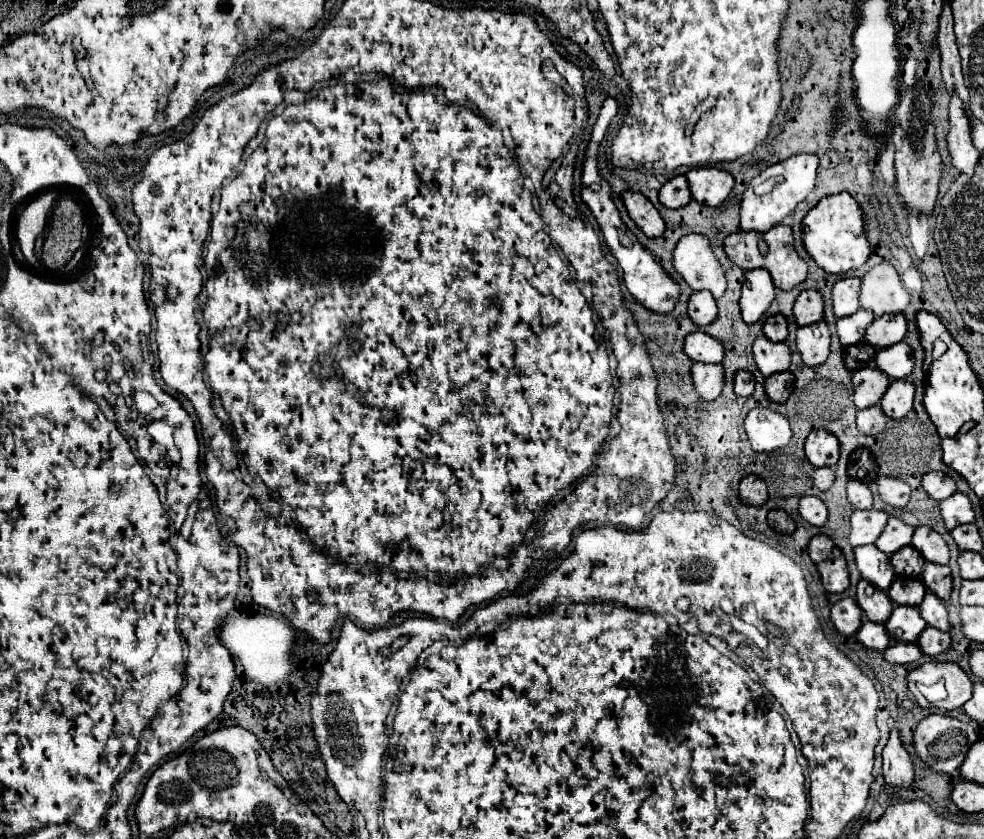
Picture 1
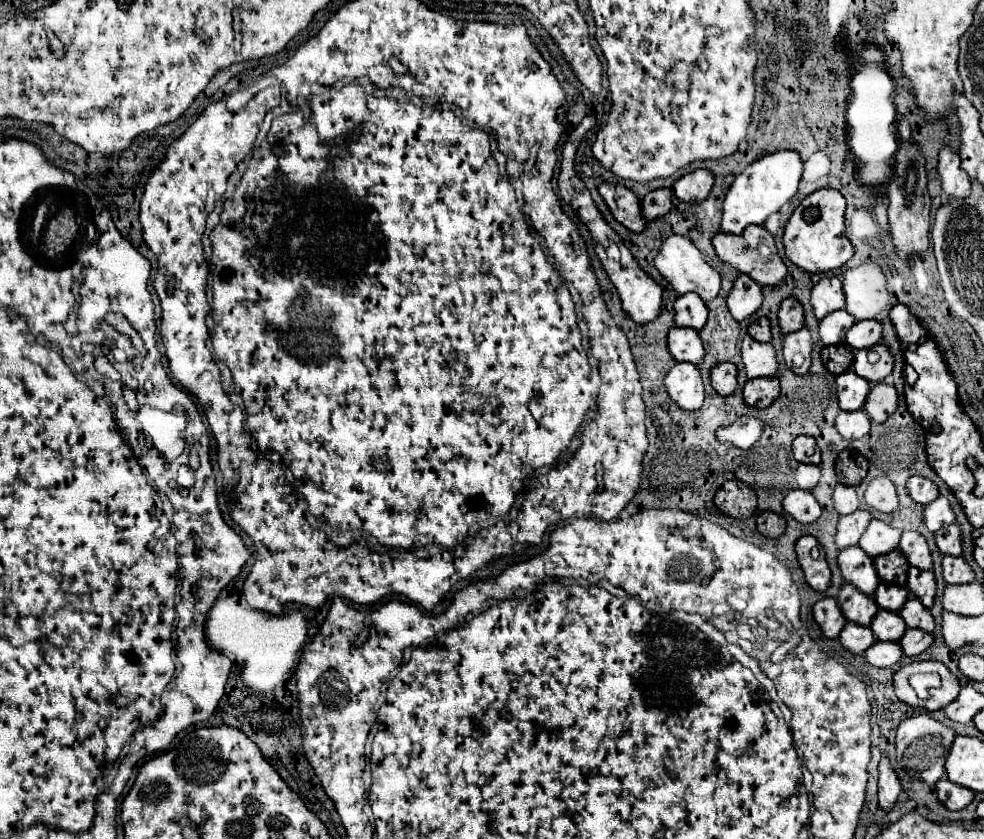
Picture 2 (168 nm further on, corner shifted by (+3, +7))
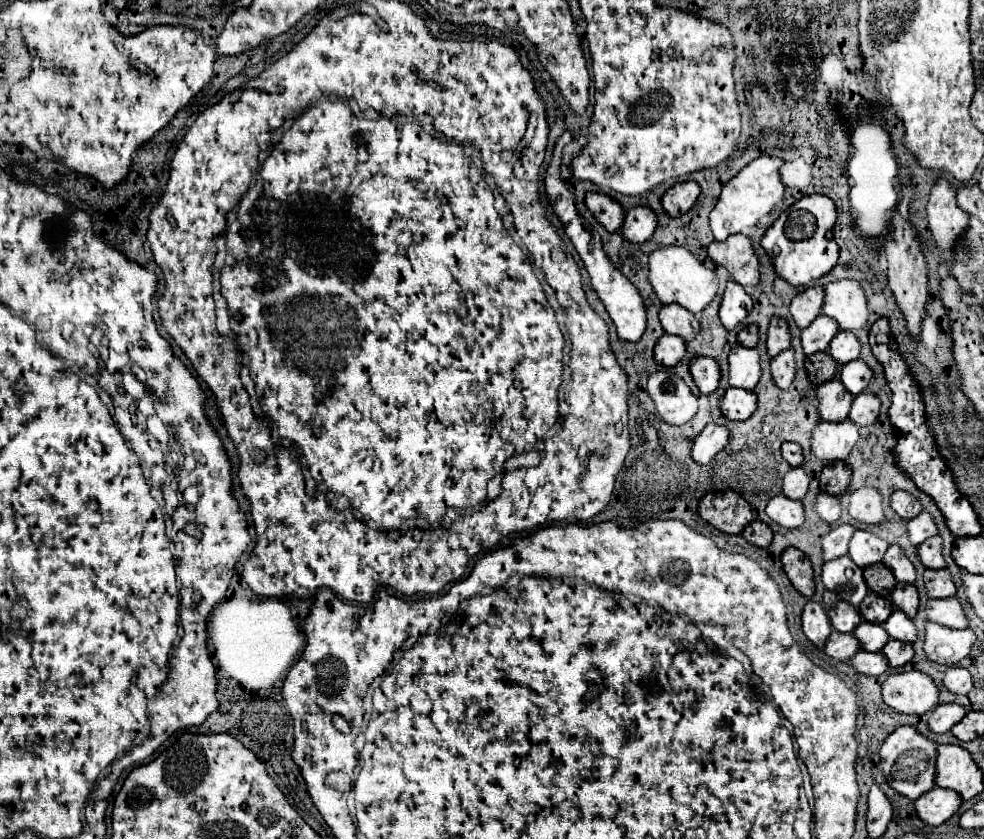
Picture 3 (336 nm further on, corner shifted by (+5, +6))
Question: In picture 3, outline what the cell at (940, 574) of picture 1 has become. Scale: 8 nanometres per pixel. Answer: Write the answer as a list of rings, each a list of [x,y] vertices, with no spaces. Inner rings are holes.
[[[899,582],[891,594],[891,602],[897,608],[901,608],[905,614],[909,614],[909,618],[915,618],[915,614],[919,610],[919,592],[917,592],[915,584]]]

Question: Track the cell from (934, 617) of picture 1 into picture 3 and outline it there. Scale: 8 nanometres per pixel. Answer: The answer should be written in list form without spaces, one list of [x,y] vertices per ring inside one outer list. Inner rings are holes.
[[[895,610],[887,622],[885,622],[885,630],[889,632],[891,638],[901,640],[901,642],[915,642],[917,640],[917,628],[915,622],[903,614],[903,610]]]

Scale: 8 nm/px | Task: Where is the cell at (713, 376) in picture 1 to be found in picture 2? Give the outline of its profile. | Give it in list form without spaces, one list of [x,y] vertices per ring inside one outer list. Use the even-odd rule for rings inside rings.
[[[675,363],[663,379],[669,399],[683,411],[697,411],[703,405],[703,383],[693,363]]]

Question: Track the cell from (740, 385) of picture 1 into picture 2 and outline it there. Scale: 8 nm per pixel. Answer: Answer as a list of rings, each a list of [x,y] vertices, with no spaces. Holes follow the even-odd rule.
[[[729,361],[715,365],[711,373],[711,385],[719,395],[731,395],[737,387],[737,367]]]

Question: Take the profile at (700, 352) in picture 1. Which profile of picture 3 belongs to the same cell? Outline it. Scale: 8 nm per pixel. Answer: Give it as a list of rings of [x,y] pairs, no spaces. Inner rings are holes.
[[[663,334],[655,346],[655,360],[663,366],[675,366],[687,354],[687,344],[683,338]]]

